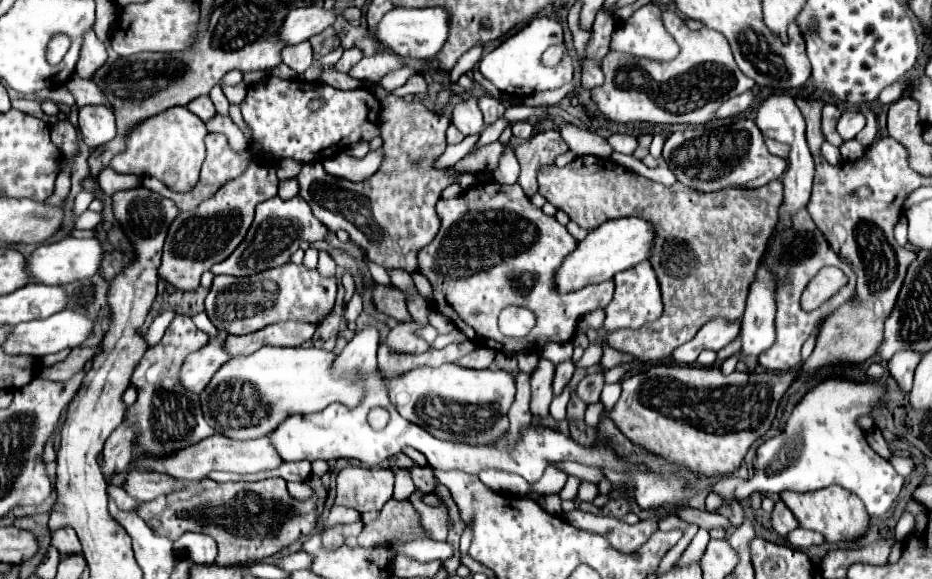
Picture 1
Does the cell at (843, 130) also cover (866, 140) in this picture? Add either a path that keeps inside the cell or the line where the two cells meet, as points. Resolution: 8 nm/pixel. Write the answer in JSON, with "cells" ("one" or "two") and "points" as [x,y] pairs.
{"cells":"two","points":[[856,139],[857,134],[865,127],[866,123],[865,115],[858,109]]}

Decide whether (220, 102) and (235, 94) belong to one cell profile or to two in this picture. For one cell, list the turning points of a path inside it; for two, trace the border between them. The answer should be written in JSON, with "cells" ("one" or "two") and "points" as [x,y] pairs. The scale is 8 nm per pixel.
{"cells":"two","points":[[221,85],[221,89],[223,90],[224,96],[226,96],[228,102],[231,105]]}

